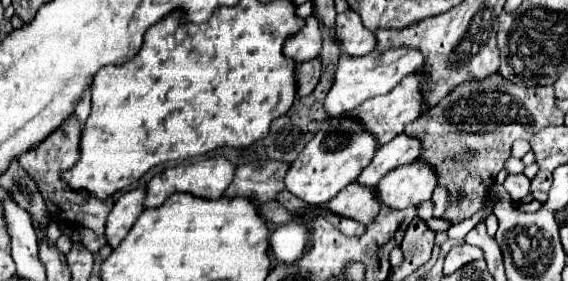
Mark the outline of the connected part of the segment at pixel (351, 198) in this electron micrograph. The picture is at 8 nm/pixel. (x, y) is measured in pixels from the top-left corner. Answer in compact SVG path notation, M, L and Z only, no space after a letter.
M355 183L341 189L339 195L335 195L331 201L327 201L321 207L333 215L355 219L363 225L369 225L381 209L381 205L375 201L375 195L371 193L371 189L359 187Z

